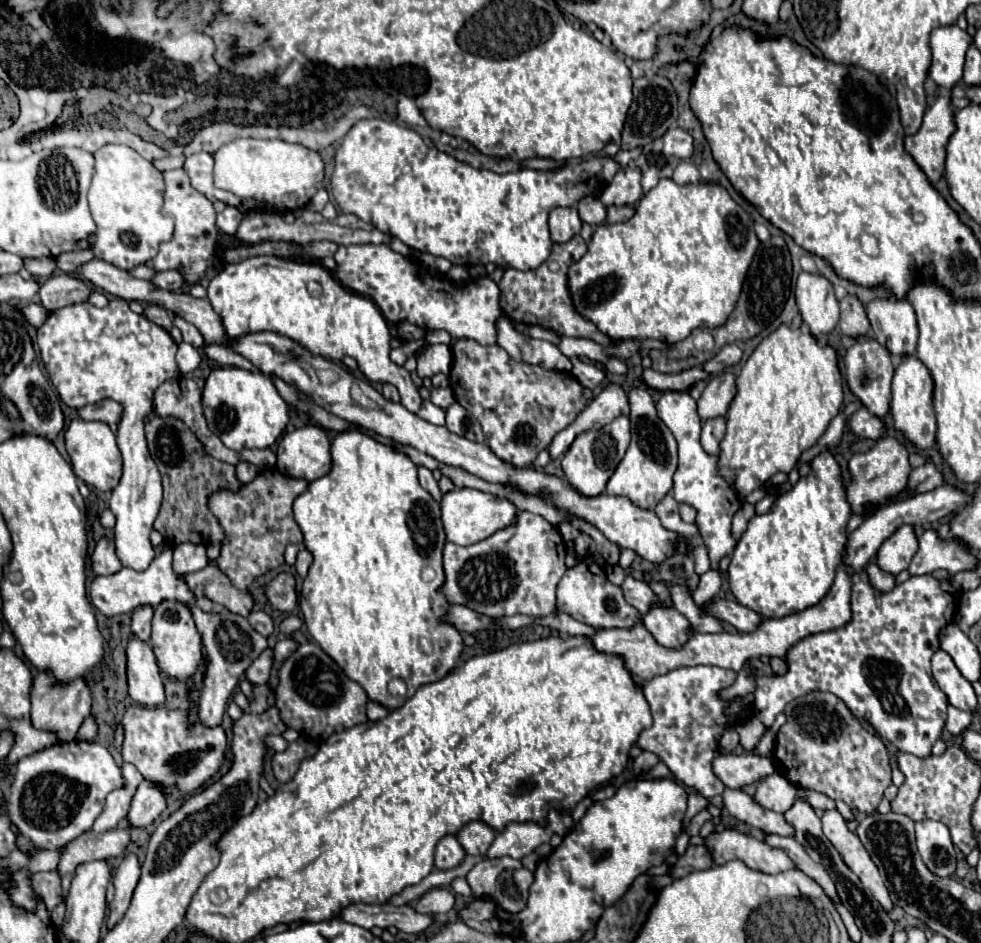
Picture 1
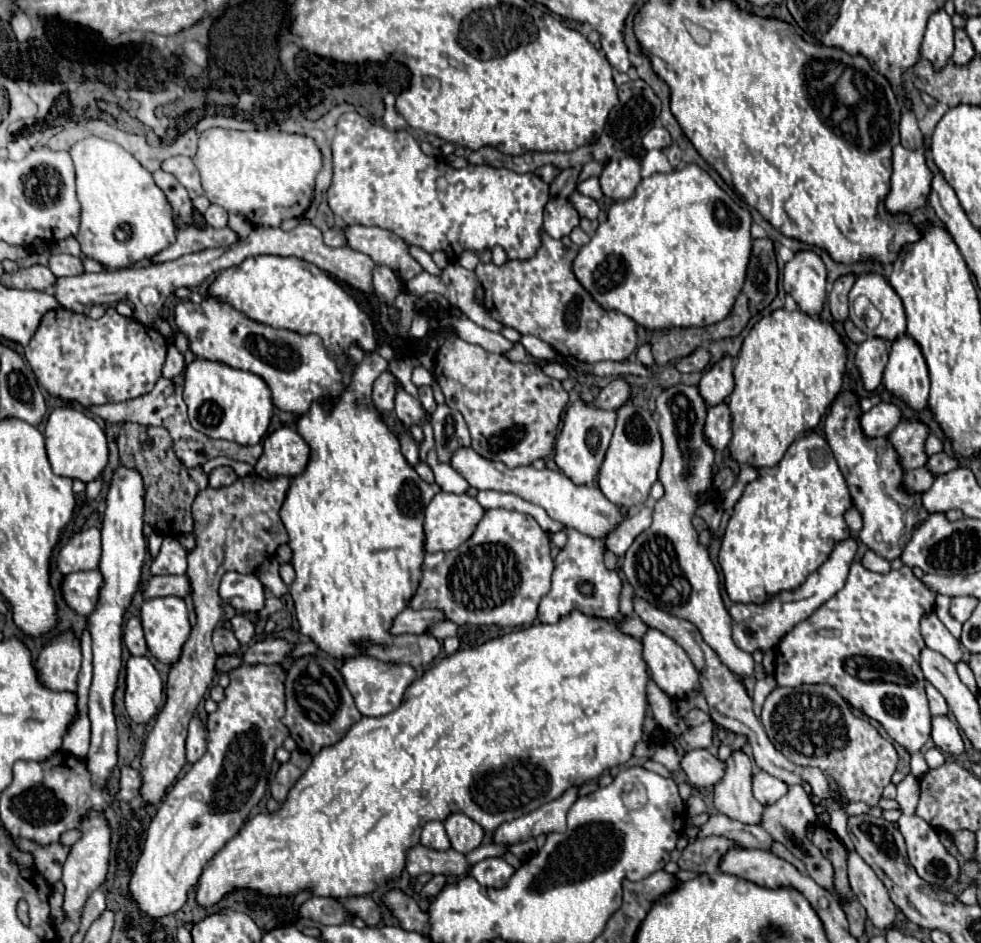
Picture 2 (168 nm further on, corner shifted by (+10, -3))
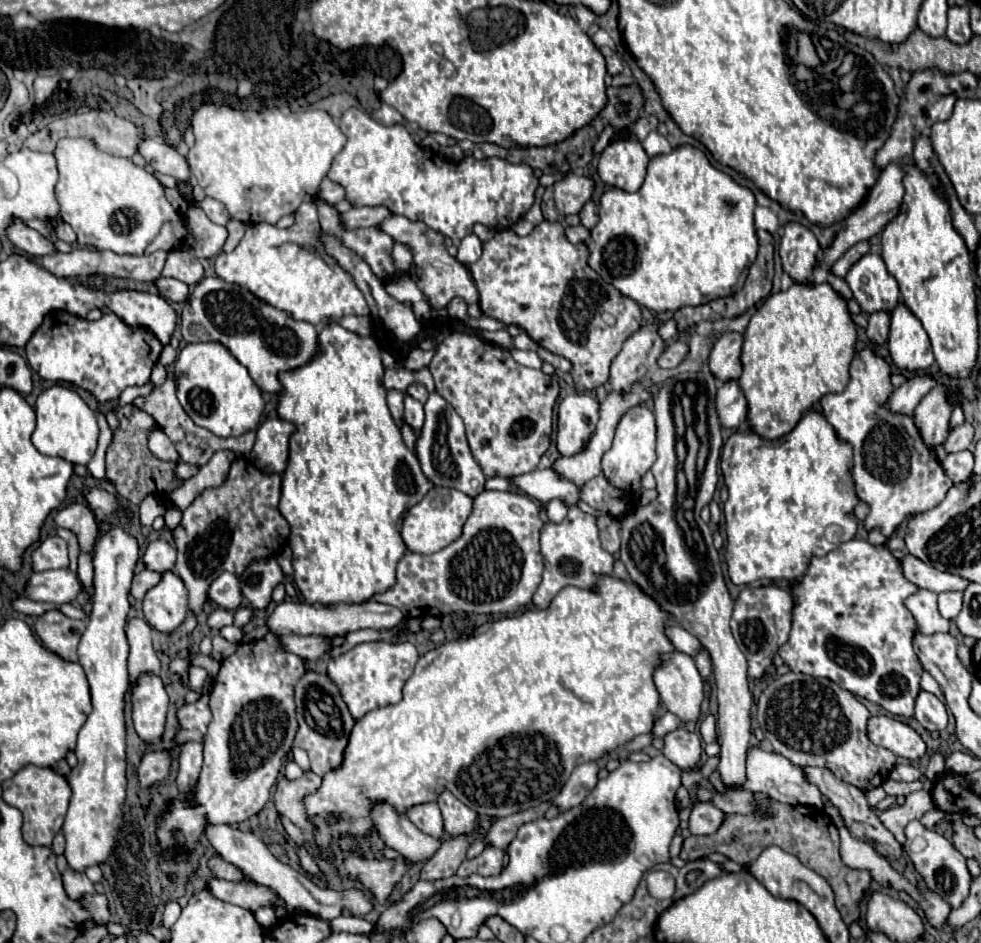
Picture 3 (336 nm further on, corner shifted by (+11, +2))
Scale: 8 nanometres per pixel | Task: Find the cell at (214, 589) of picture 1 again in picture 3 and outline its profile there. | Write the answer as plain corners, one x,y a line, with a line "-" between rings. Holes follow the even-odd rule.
143,570
139,574
135,574
133,578
133,586
131,586
131,594
137,600
143,600
145,592
151,590
153,586
157,586
161,582
161,572
153,572
153,570

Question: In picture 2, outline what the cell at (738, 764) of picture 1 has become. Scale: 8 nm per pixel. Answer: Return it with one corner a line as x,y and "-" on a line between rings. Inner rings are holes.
692,749
688,751
682,761
682,771
686,773
688,781
696,787
712,787
724,775
724,763
708,753
706,749

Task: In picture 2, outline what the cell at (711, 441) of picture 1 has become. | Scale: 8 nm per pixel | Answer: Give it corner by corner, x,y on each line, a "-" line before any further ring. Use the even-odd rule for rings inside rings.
726,401
708,409
704,433
710,445
716,449
716,453
722,453
722,449
730,443
730,437
732,437
730,425
732,425
732,417
730,417
730,407

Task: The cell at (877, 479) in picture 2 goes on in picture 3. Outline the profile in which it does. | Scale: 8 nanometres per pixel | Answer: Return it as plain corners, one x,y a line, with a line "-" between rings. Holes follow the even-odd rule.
865,348
853,358
849,374
851,374
851,378
849,378
847,388
841,394
825,394
821,398
821,408
823,408
823,416
827,418
827,422
835,428
837,438
853,446
853,464
851,464
849,472
855,482
857,498
869,506
869,514
863,522
865,530
867,532
881,530
881,534
885,538
889,538
909,514
921,514
921,512
935,508
945,498
947,490
953,484
949,484
949,478
945,476
939,460
933,460
929,456
929,450
921,444
913,418
893,414
883,408
885,400
893,392
893,386
889,380
891,378
889,364
883,358
879,358
873,350

